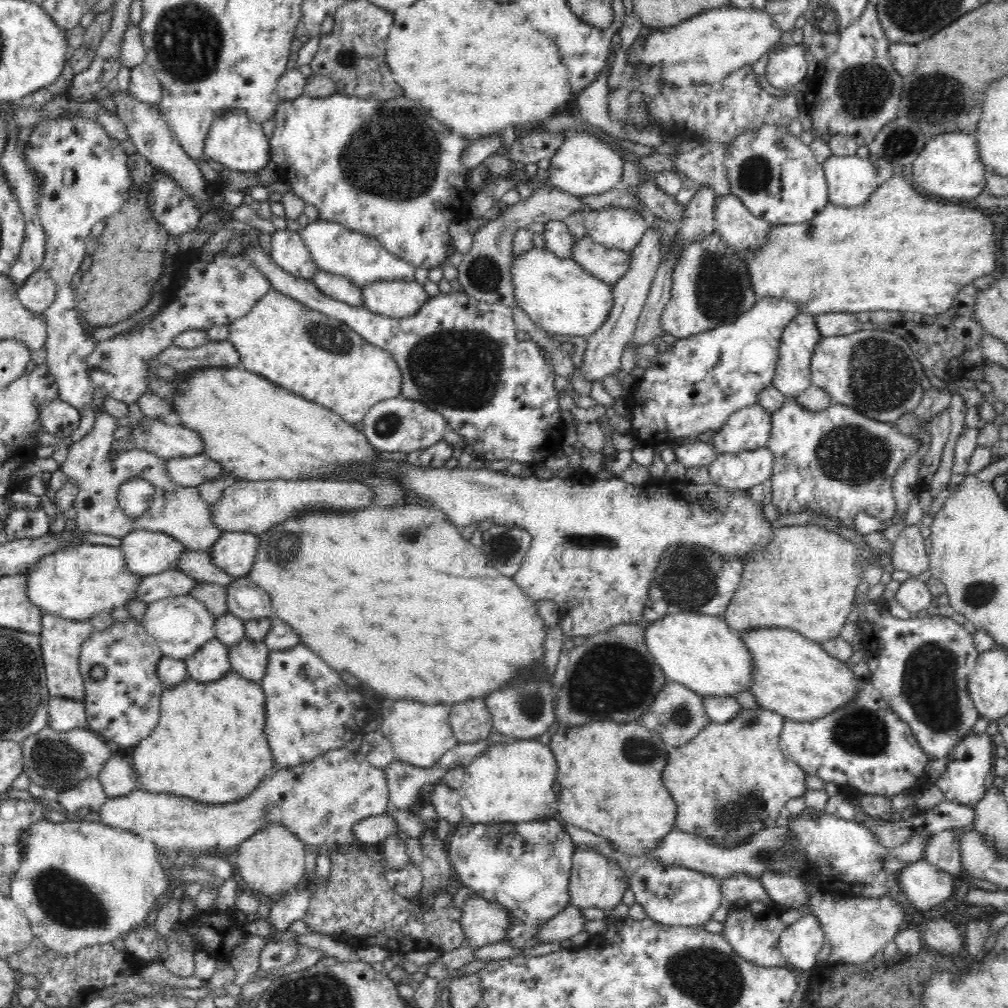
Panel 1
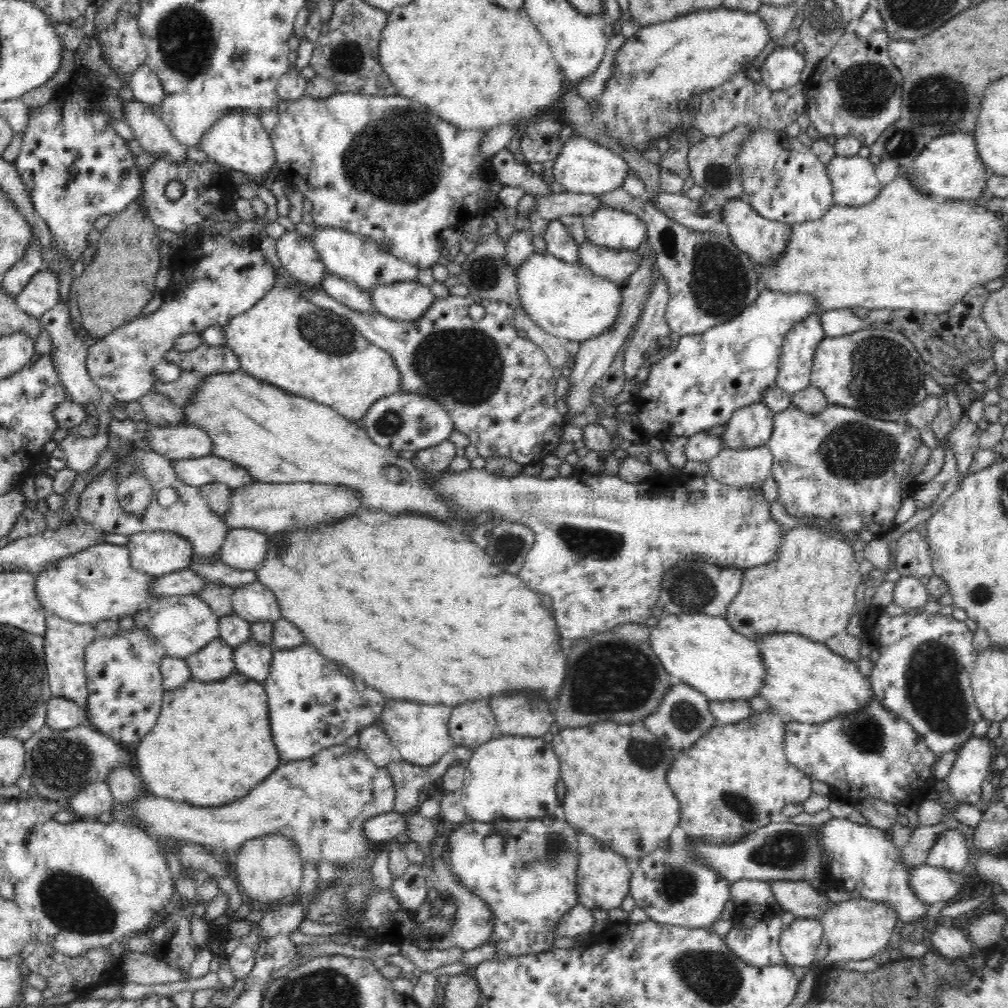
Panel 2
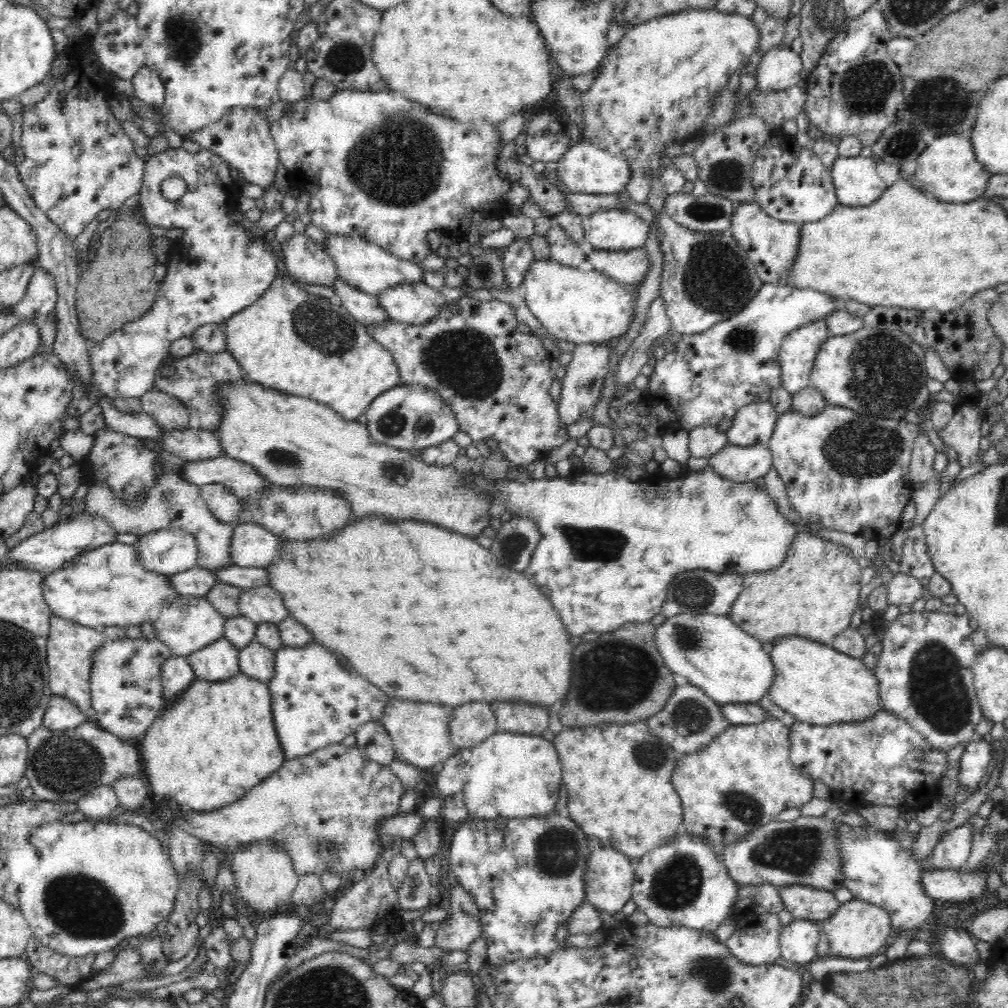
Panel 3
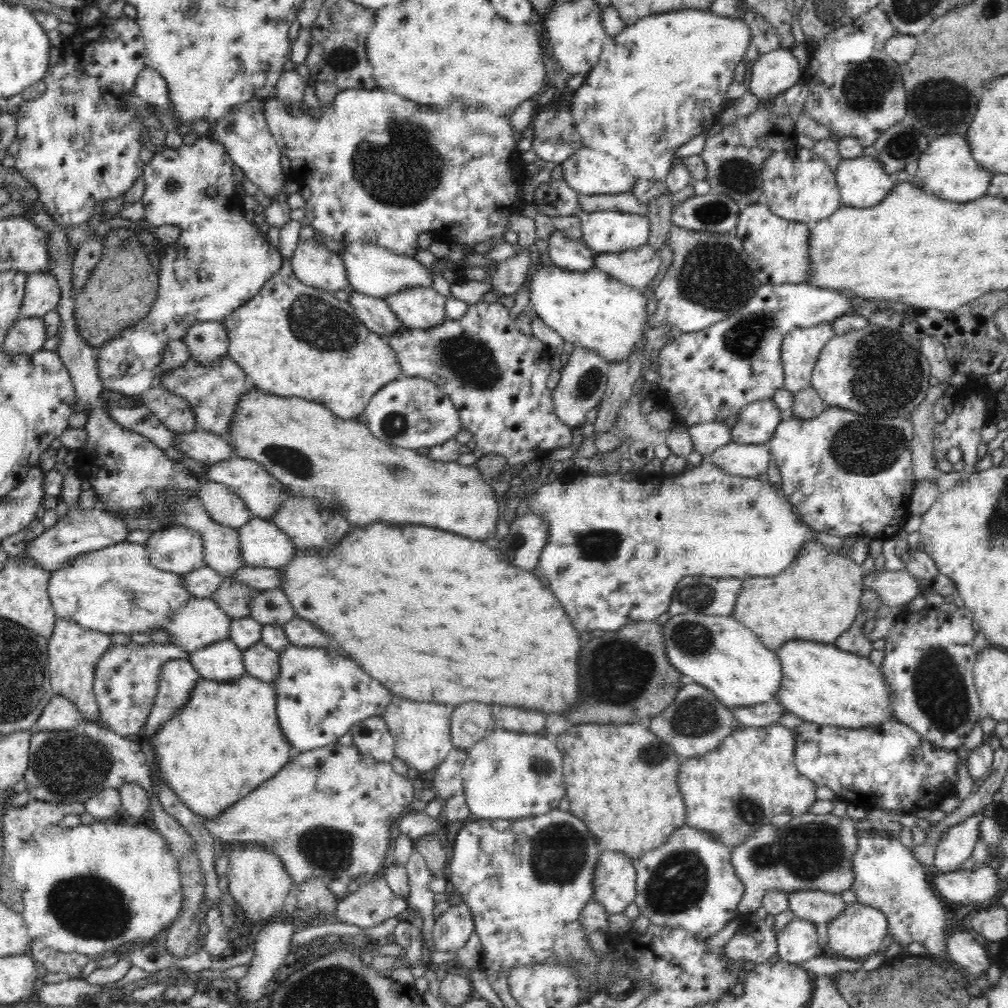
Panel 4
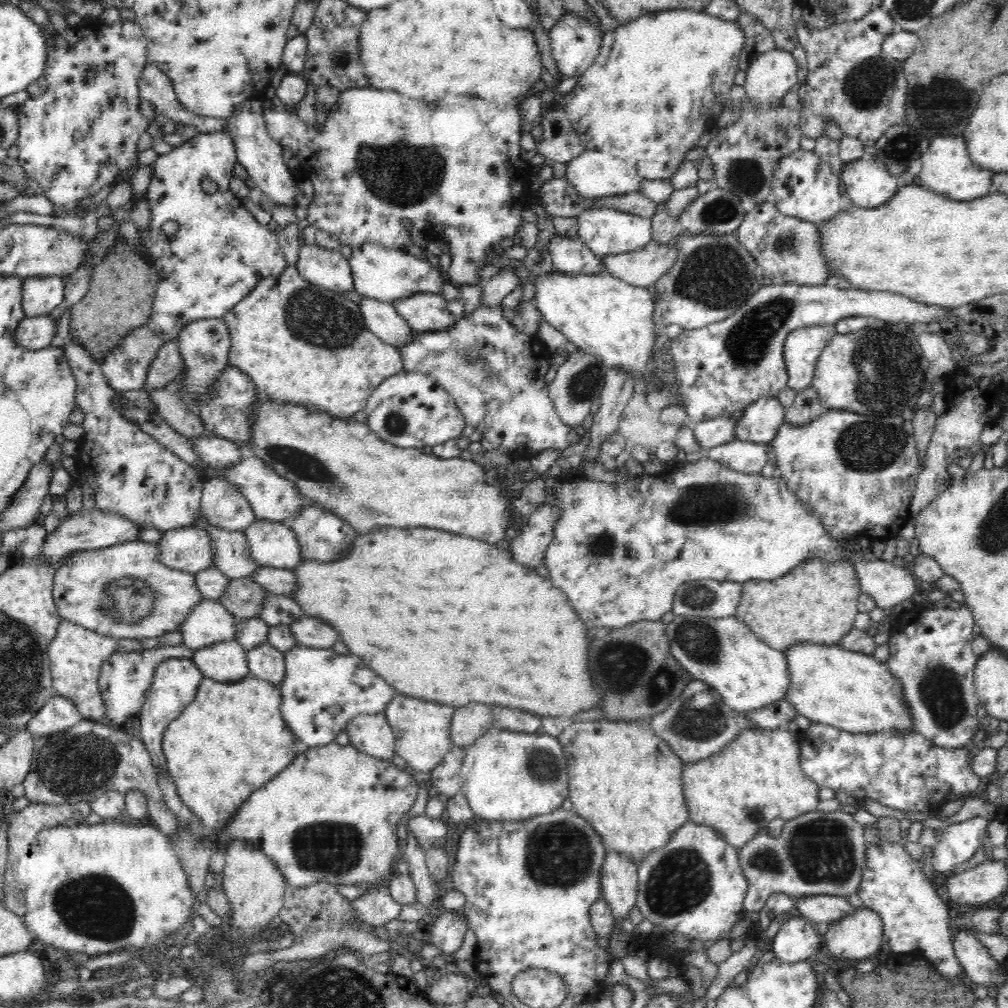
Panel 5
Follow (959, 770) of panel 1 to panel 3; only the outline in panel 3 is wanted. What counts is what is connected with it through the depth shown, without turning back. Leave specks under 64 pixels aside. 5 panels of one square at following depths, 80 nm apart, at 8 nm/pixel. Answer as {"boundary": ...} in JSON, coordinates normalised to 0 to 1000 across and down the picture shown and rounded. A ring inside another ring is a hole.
{"boundary":[[[967,732],[962,735],[957,742],[957,746],[952,753],[952,764],[950,769],[950,778],[952,782],[957,782],[962,785],[962,788],[968,788],[968,784],[972,781],[972,776],[974,776],[974,772],[978,770],[978,766],[982,766],[983,764],[978,764],[978,762],[984,762],[986,759],[985,753],[986,744],[984,743],[983,734],[981,732]]]}

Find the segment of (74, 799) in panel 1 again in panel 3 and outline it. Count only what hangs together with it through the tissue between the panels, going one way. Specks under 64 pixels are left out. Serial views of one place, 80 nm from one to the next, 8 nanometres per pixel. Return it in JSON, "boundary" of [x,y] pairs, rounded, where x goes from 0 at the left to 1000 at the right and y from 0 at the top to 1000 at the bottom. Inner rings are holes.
{"boundary":[[[109,779],[93,781],[74,797],[76,803],[90,813],[99,813],[109,809],[111,804],[119,799],[116,788]]]}

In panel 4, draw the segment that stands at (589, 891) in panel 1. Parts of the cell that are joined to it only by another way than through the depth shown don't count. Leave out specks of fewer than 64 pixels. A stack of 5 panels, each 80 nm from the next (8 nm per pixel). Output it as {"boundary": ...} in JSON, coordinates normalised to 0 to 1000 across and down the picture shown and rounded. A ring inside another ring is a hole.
{"boundary":[[[600,843],[590,859],[586,893],[594,895],[603,906],[618,905],[624,897],[629,896],[631,872],[632,865],[625,850]]]}

